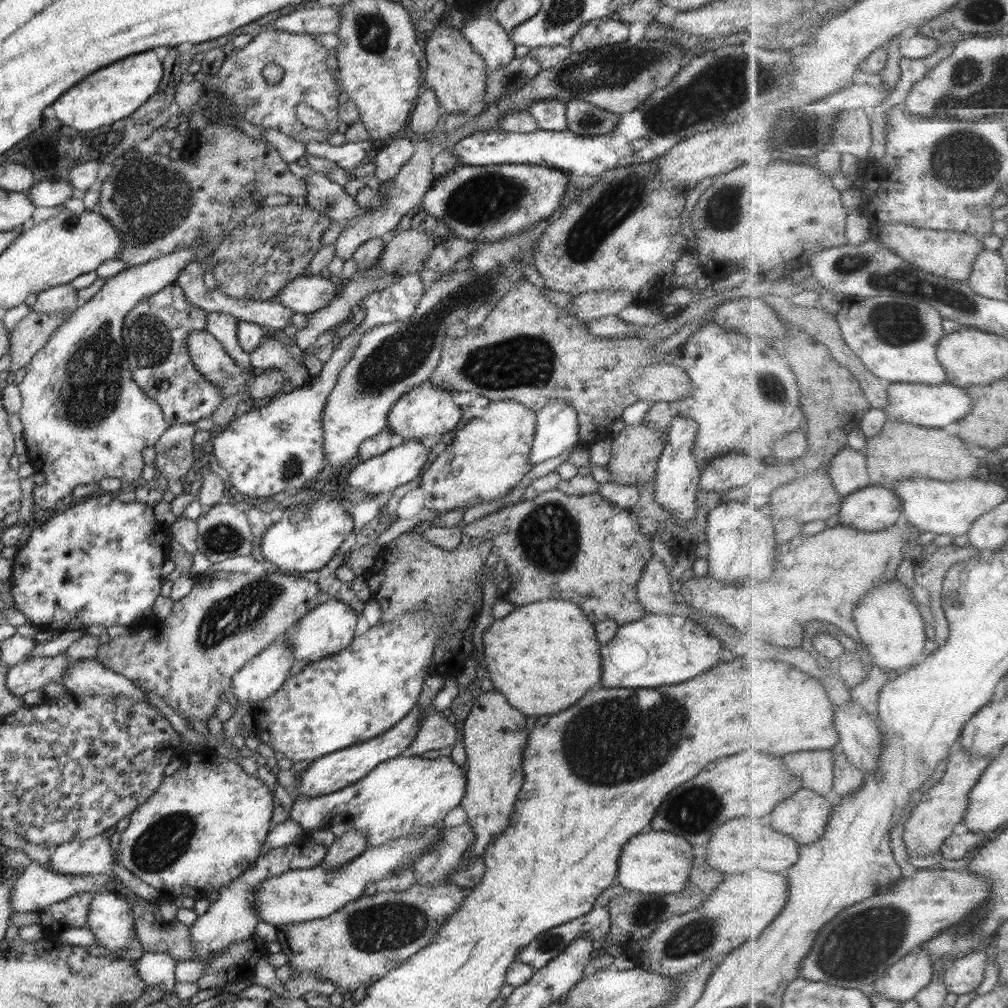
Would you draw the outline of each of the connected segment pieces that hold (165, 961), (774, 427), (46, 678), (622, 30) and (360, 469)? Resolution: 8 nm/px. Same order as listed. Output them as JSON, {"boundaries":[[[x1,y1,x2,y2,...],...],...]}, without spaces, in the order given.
{"boundaries":[[[144,951,135,962,137,975,149,985,156,985,168,992,177,981,175,966,177,960,166,953]],[[707,319,706,324,694,331,684,343,671,350,670,354,664,355,662,362,677,366,689,374,689,377,693,381,694,390,692,390,692,394,690,394,689,397,686,397,684,400,679,401,676,404,654,403,644,415,642,423,650,430,659,430,660,432,663,432,667,441,669,426,673,418,682,416,694,420,698,425,698,430,695,432,696,436,694,439,694,448,692,449,692,454,694,455,694,458,696,458,701,463,701,465,706,464,710,460,714,460,720,456,724,456,729,452,739,452,740,454,744,454,745,456,752,459,759,458,768,462,772,462,772,449,774,446,779,442,779,440,782,440,787,435,787,433,796,431,796,396,803,396,801,394,801,382,798,382,799,376,796,374,796,371,792,368,792,366,788,364,788,359,784,358,784,355,781,353,781,351,778,351,777,347,769,342,769,339,758,335,744,335,744,346,730,346,730,340,738,340,738,333,728,331,724,327,716,325,712,320]],[[66,654,54,658,35,657,31,660,20,660,16,666,8,669,7,689,20,697,32,690,44,690,49,682,61,680,69,664]],[[601,18,583,24,578,32,571,36,568,45,573,52,584,55,594,47,618,44,628,38,628,24,616,18]],[[404,440,396,442,395,445,384,454,376,455,352,468,348,476,350,488,360,488,368,494,390,494,398,486,414,480,426,460,428,460,429,449,422,445,420,440]]]}

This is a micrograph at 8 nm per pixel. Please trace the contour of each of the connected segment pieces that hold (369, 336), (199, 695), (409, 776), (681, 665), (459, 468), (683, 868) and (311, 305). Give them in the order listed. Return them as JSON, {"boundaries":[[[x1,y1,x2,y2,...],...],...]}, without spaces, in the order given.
{"boundaries":[[[571,176,569,187,560,206,545,220,500,242,480,243,466,270,442,275,430,288,424,289,416,310,405,321,391,322,367,330,357,342,354,354,340,371,337,383,328,396,323,410,324,452,327,470,343,466,357,455,362,442,380,434,388,426,387,416,394,403,414,387,429,380,439,363,443,340,449,335,446,328,463,322,480,306,499,300,513,284,525,280,534,267,534,250,545,227,561,217,567,206,594,183,598,177]],[[265,572,264,576,256,578,256,576,248,573,236,573,232,576,227,576,226,578,209,576,209,574,204,575,192,575,192,580,194,585,192,586,192,591,188,596,181,598,181,600,174,601,174,608,172,612,163,623,160,623,155,628,150,628,149,626,143,629,135,630,131,628,126,634,109,640,107,644,100,646,98,653,96,654,96,662,104,665,108,669,115,670,117,673,123,674,126,678,133,680,140,686,143,684,146,688,152,690,155,694,159,695,162,700,165,700,168,706,173,708,174,712,185,718,186,720,200,720,207,724,211,717,215,716,217,710,217,704,219,702,224,702,220,700,220,694,224,690,231,690,231,680,244,665,246,665,252,658,255,658,262,650,268,649,275,641,283,638,284,634,292,626,304,616,308,614,310,610,314,610,318,606,318,587,316,583,309,582,303,575,297,574,279,574,279,573,268,573]],[[400,755,381,762,364,778,335,793,296,797,289,818,309,833,326,829,342,836,349,830,362,830,368,849,442,823,444,816,461,803,465,786,464,772,450,756,426,759]],[[646,614,642,619,620,625,612,641,600,648,602,663,600,684,608,688,656,688,686,682,720,663,718,660,724,647,720,646,720,641,710,634,712,633,699,622,677,615]],[[504,399,490,401,479,418,472,418,463,429,456,432,456,439,451,442,439,457,432,462,424,472,420,486,424,489,424,506,438,513,445,513,454,508,468,510,476,504,485,504,496,501,514,489,532,470,529,464,529,454,534,440,536,428,536,413,524,406,521,402]],[[652,830,634,836,626,846,623,846,618,859,617,877,620,884,628,891,644,894,676,894,688,882,688,874,692,870,694,860,692,846,684,838,676,834]],[[304,274,293,278,274,299,294,313,311,315,331,303,335,296,338,288,334,279]]]}

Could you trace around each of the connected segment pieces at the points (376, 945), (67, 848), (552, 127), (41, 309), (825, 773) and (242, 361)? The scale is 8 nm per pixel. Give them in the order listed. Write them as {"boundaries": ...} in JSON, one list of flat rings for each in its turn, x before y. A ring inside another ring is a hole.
{"boundaries":[[[452,882,439,885,422,886,416,883,408,890,378,891,372,896,358,897,347,902,334,914,306,922,293,922,277,927,277,942,281,951,287,954,287,964,295,974,307,972,314,978,323,978,336,985,336,990,348,996,359,986,367,986,388,974,413,954,428,946,438,934,441,926,460,908,466,898,467,890]],[[103,832,88,841,80,841,79,839,72,842,65,842,57,845,54,854,50,858,50,867,55,873,65,875,108,875,114,882,117,891,125,892,126,886,123,882,115,878,113,874,114,855,112,855,110,841,107,835,109,832]],[[548,99,534,102,528,108,529,114,538,123,538,129,552,132,568,130,566,104,560,100]],[[70,284,55,286,39,292,31,308,38,313,66,315,68,318,78,308,76,293]],[[815,750,802,751,799,753,790,753,783,755,783,764,787,766,787,770,791,770,798,778,803,780,803,786,819,792,824,796,828,796,832,790,835,790,835,751]],[[219,312,207,313,206,330,213,334,226,349,226,352,235,360,238,366,251,366,251,360,248,353,242,350,237,339,237,322,236,317,222,314]]]}

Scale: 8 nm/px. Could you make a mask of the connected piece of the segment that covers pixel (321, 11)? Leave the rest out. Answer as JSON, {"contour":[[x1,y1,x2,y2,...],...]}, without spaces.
{"contour":[[339,6,304,7,280,16,274,21,274,27,291,33,320,35,332,34,339,29,341,14]]}

